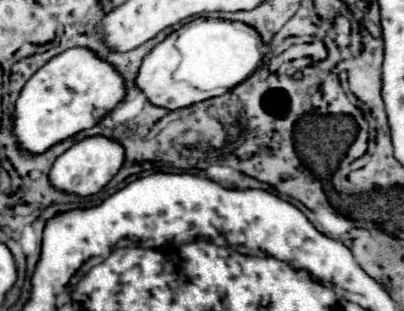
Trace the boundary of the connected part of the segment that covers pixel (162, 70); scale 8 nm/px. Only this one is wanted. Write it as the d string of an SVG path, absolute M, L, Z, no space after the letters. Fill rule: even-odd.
M176 33L168 35L160 45L156 45L148 57L144 57L142 61L142 67L138 71L138 87L142 89L142 93L158 107L166 107L166 109L180 109L180 107L188 107L188 105L194 105L198 101L204 101L204 99L210 99L210 97L218 97L222 93L226 93L226 89L212 89L212 91L200 91L184 81L176 81L174 79L174 71L178 69L180 65L180 51L176 49Z

